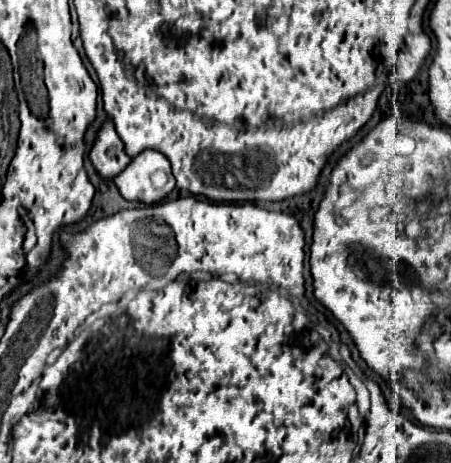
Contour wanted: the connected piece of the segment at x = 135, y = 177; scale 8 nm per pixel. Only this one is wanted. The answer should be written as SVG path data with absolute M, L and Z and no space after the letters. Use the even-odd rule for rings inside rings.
M146 149L138 153L128 167L114 177L114 183L120 191L120 195L128 201L142 201L142 203L158 203L164 199L172 189L174 189L174 177L170 171L170 161L162 157L162 153L154 149ZM162 171L164 173L164 183L162 187L154 185L152 175Z

